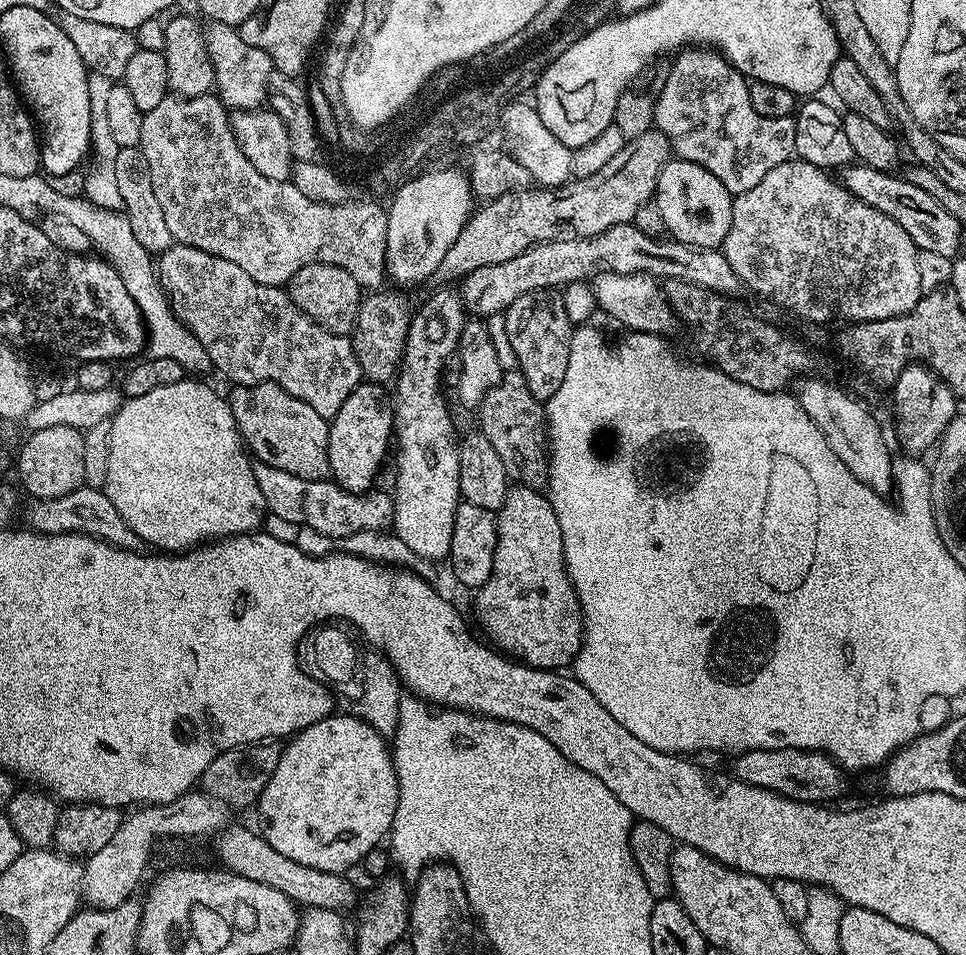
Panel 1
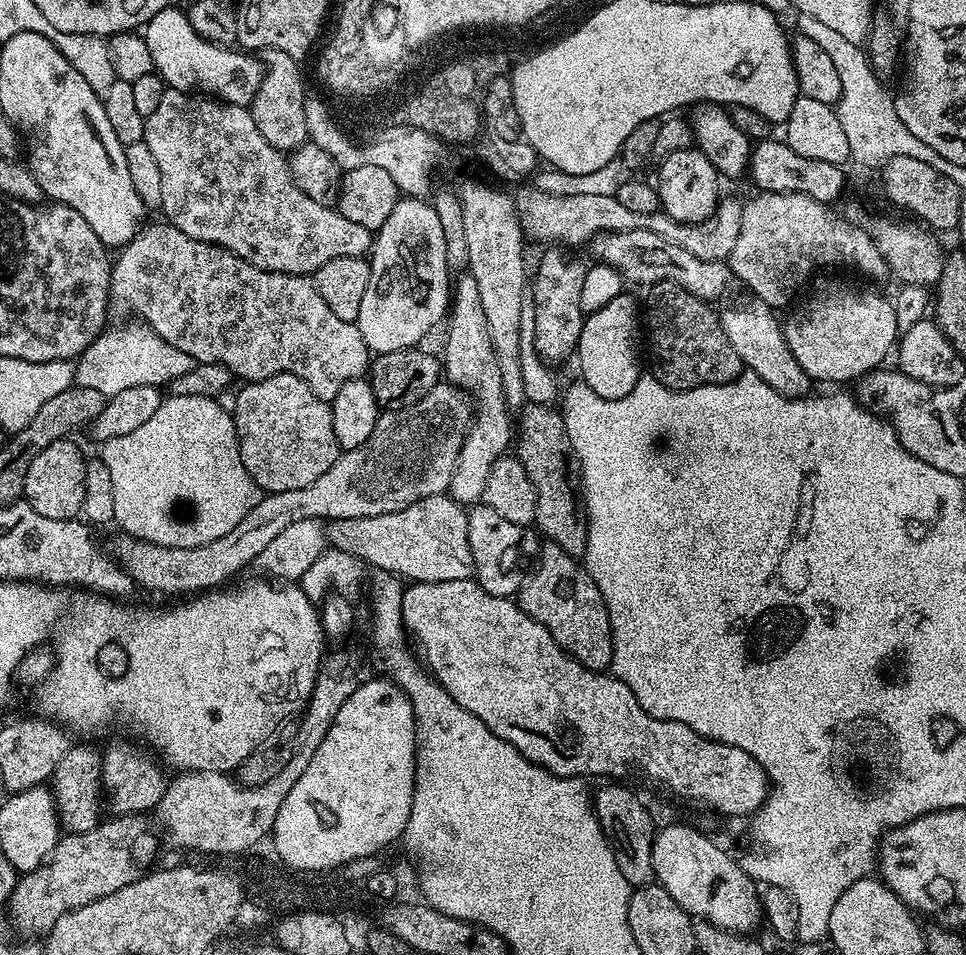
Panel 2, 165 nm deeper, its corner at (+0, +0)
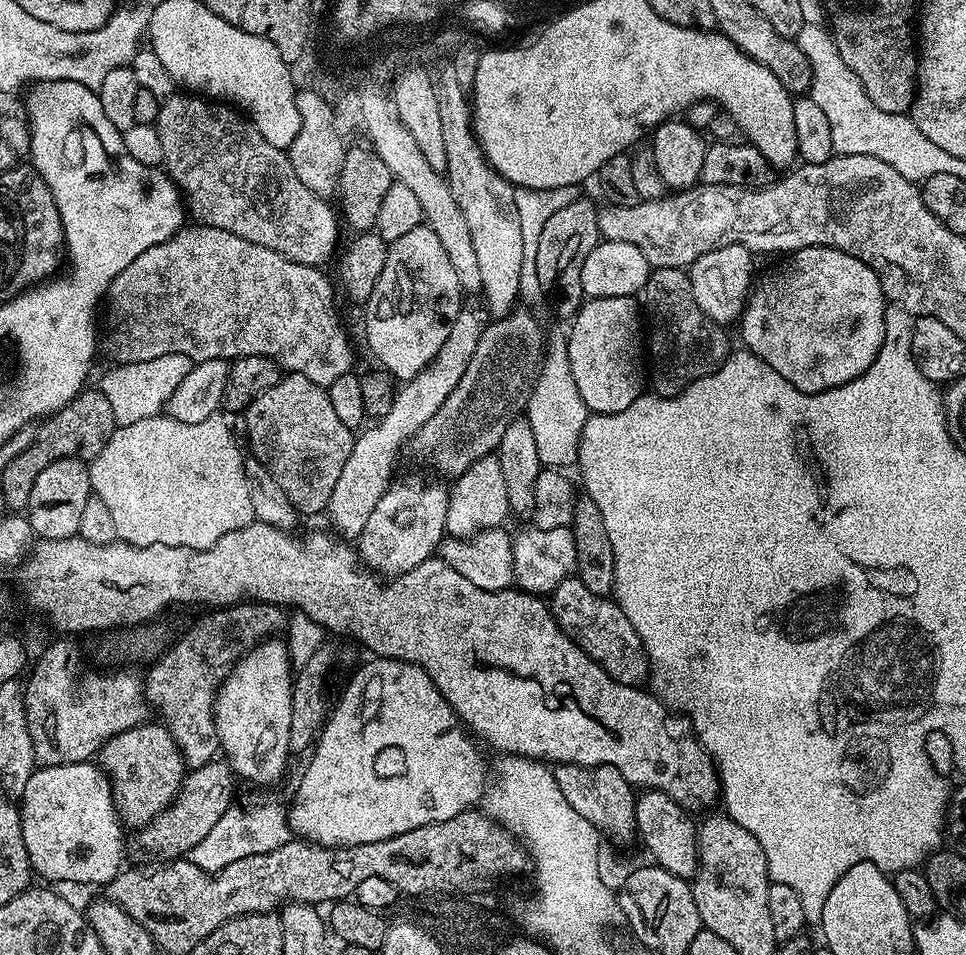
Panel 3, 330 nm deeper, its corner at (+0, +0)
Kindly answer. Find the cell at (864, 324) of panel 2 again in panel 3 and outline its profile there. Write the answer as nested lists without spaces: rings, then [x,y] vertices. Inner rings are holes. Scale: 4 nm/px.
[[[799,248],[785,260],[788,261],[781,266],[780,273],[776,277],[768,276],[761,284],[759,281],[758,287],[751,293],[744,307],[744,314],[738,321],[740,336],[744,339],[743,347],[758,358],[762,358],[770,366],[774,366],[774,370],[778,370],[778,374],[782,374],[782,378],[786,378],[786,382],[793,384],[800,392],[825,392],[843,384],[851,385],[853,380],[860,379],[860,375],[872,365],[884,341],[886,297],[884,287],[880,285],[880,280],[876,277],[876,271],[863,264],[858,258],[854,258],[837,248]]]

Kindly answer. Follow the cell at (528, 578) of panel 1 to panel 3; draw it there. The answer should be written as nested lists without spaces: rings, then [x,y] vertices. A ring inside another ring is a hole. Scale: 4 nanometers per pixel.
[[[569,578],[561,582],[550,594],[550,607],[557,626],[611,680],[640,686],[649,679],[648,657],[644,655],[644,647],[640,645],[640,639],[634,626],[630,626],[630,618],[626,618],[626,614],[622,614],[615,599],[590,594],[590,590],[586,590],[586,586],[582,586],[580,580]]]

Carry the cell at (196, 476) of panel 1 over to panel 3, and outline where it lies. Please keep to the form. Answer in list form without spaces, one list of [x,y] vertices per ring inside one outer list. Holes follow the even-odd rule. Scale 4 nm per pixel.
[[[167,414],[142,418],[142,422],[133,424],[121,424],[113,431],[112,437],[105,442],[102,450],[91,457],[88,477],[92,483],[95,496],[106,502],[110,515],[114,517],[114,530],[117,541],[134,546],[150,546],[151,544],[165,544],[166,546],[186,546],[187,548],[209,548],[222,538],[222,534],[230,534],[230,530],[238,530],[242,526],[251,524],[253,515],[251,510],[250,486],[247,482],[247,474],[244,472],[245,453],[240,453],[240,444],[232,433],[232,428],[223,420],[223,415],[217,414],[206,418],[202,422],[178,422],[170,419]]]

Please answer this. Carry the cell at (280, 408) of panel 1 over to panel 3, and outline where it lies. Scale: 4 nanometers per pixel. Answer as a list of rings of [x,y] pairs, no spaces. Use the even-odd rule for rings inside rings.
[[[284,374],[270,390],[254,398],[242,419],[248,427],[251,455],[268,468],[299,515],[304,518],[319,512],[321,515],[341,477],[354,439],[353,429],[339,420],[327,391],[305,376]]]

